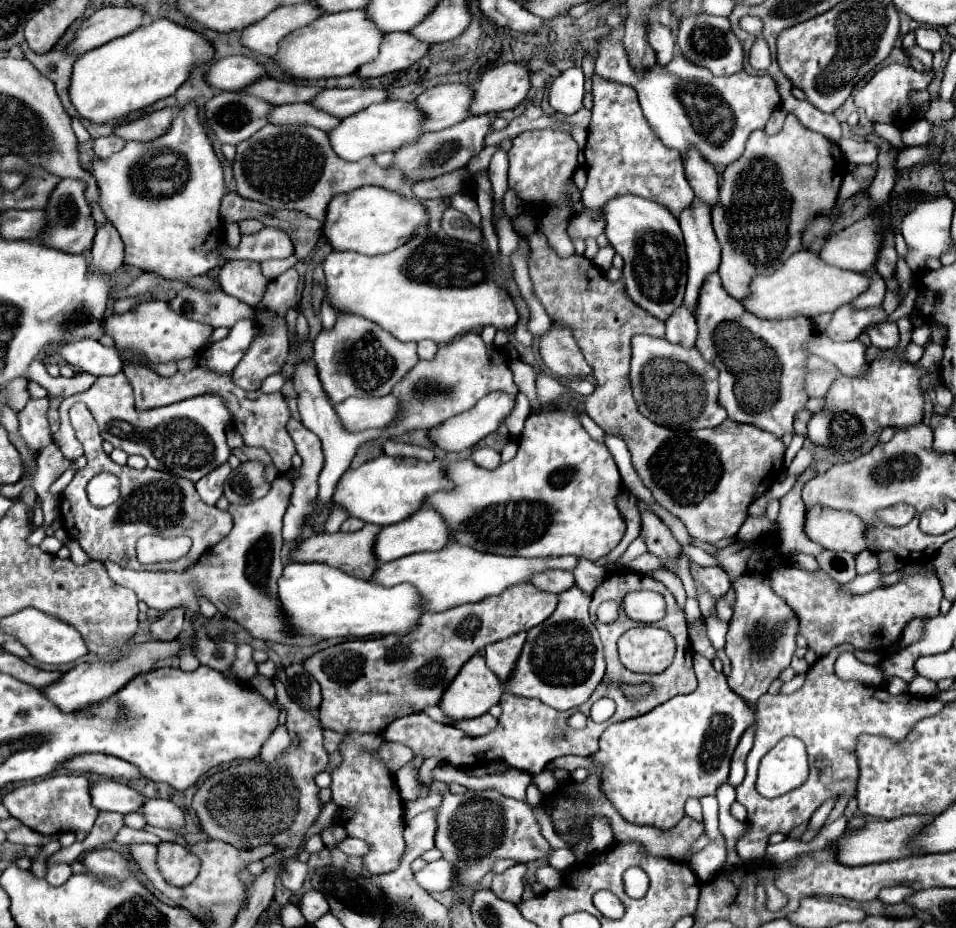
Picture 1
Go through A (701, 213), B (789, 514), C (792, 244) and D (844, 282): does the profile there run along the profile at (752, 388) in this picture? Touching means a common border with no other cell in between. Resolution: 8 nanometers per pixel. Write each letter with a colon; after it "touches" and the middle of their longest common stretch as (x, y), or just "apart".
A: touches (700, 288)
B: apart
C: touches (724, 288)
D: touches (768, 318)

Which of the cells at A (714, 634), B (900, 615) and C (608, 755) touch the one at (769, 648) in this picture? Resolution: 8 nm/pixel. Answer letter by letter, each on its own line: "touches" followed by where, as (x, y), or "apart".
A: touches (725, 636)
B: touches (784, 603)
C: touches (737, 694)

